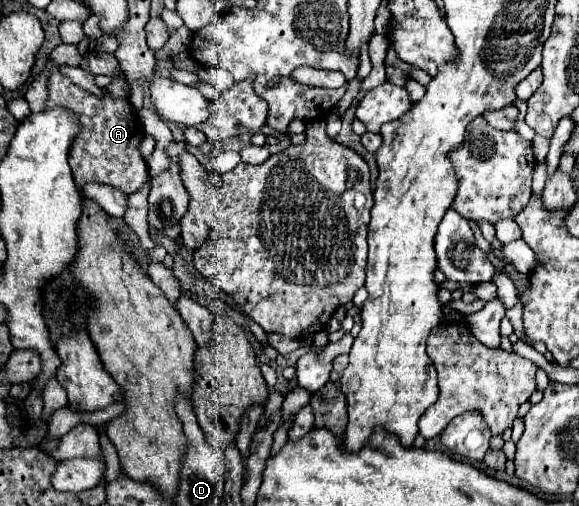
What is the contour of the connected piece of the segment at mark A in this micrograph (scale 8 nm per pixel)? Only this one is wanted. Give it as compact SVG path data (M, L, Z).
M54 70L48 76L48 98L44 110L52 110L56 106L70 110L80 120L80 132L70 146L70 168L78 188L86 182L100 182L132 194L146 186L148 168L138 150L144 128L140 128L138 112L134 112L136 108L128 98L114 98L108 90L104 90L104 96L96 96L72 84L68 76Z

